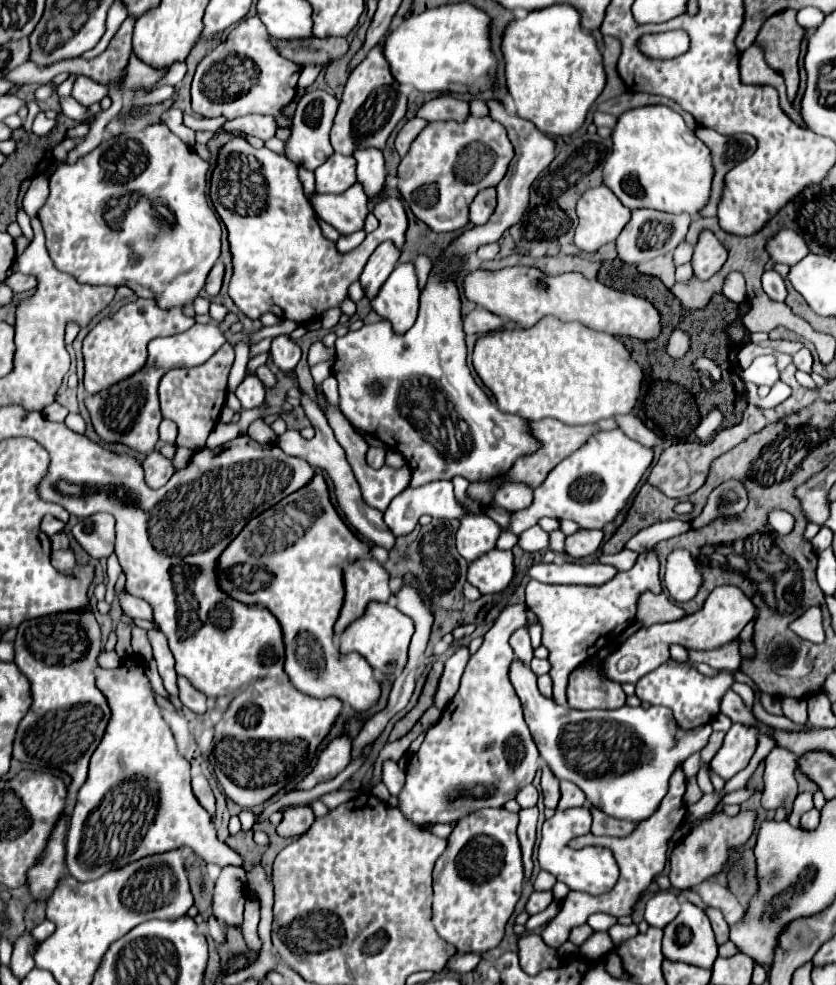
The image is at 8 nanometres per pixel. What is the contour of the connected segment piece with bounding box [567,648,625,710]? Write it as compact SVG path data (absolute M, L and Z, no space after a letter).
M603 648L595 660L589 662L589 668L575 670L569 676L569 688L567 688L567 704L569 708L577 710L595 710L595 708L621 708L625 706L625 692L621 690L621 684L605 680L601 672L597 672L595 666L601 664L601 660L609 654L609 648Z

